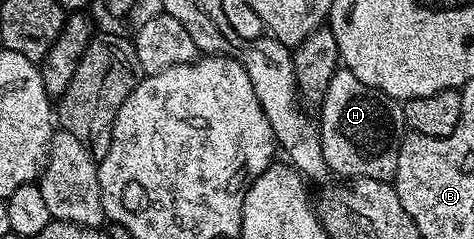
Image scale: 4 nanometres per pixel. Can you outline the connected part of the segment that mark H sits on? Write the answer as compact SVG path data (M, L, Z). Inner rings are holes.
M340 68L329 80L329 88L323 93L321 99L322 106L323 111L317 114L319 139L327 167L330 168L332 175L344 174L342 177L347 180L368 178L391 182L397 172L397 156L405 137L403 102L398 98L382 94L379 90L369 88L369 84L361 84L361 80L353 76L353 72Z

